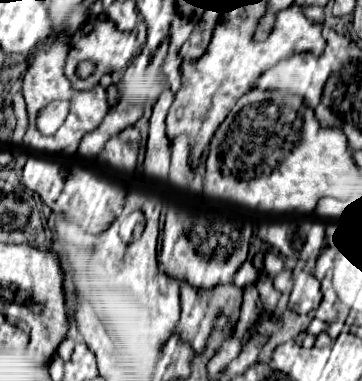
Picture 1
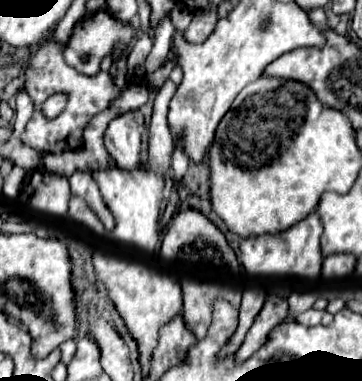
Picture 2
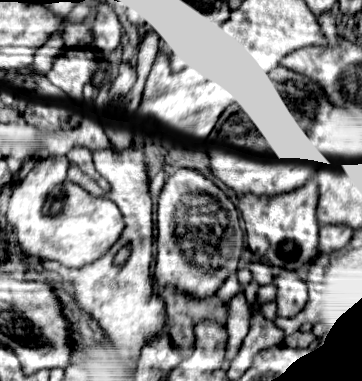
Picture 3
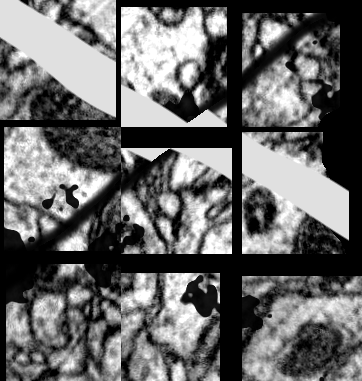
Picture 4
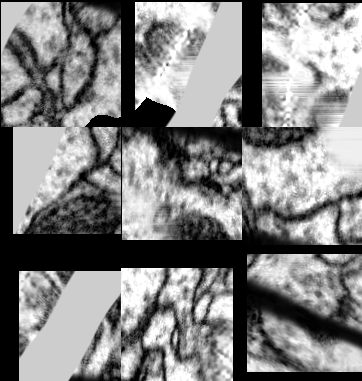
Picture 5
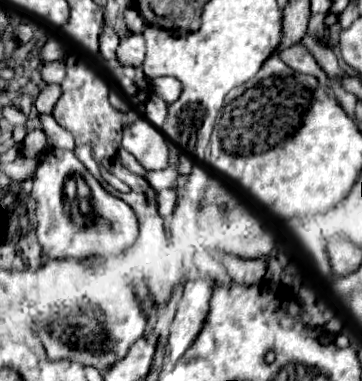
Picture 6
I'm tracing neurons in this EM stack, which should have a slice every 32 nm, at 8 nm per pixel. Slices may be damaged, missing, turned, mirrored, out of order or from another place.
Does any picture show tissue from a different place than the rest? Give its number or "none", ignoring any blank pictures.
none

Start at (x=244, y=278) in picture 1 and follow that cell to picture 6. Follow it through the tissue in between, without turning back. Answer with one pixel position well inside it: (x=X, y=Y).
(x=250, y=273)

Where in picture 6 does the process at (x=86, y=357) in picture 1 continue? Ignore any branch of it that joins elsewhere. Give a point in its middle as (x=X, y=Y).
(x=124, y=374)

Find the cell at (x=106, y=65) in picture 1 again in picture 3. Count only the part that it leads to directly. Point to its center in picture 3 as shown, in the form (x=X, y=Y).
(x=75, y=67)

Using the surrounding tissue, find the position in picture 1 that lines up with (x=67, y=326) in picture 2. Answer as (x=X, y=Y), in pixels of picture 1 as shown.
(x=65, y=329)

